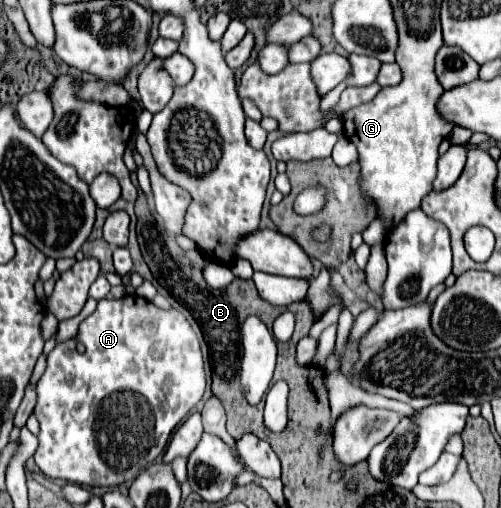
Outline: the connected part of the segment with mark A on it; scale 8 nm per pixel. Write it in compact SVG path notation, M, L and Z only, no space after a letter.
M127 294L119 300L105 298L97 304L97 310L79 324L77 334L71 340L57 344L51 350L51 354L47 356L47 370L37 382L37 406L35 406L33 414L39 420L41 432L39 432L39 448L33 458L45 476L61 478L61 480L81 484L81 486L119 486L119 484L131 482L145 466L149 466L151 462L155 462L157 456L163 454L171 432L187 416L187 412L191 408L195 408L195 404L201 400L203 392L205 392L205 370L203 370L203 356L201 356L199 340L197 340L191 324L185 320L185 316L181 312L177 312L173 308L171 310L157 308L149 300L135 296L135 294Z

